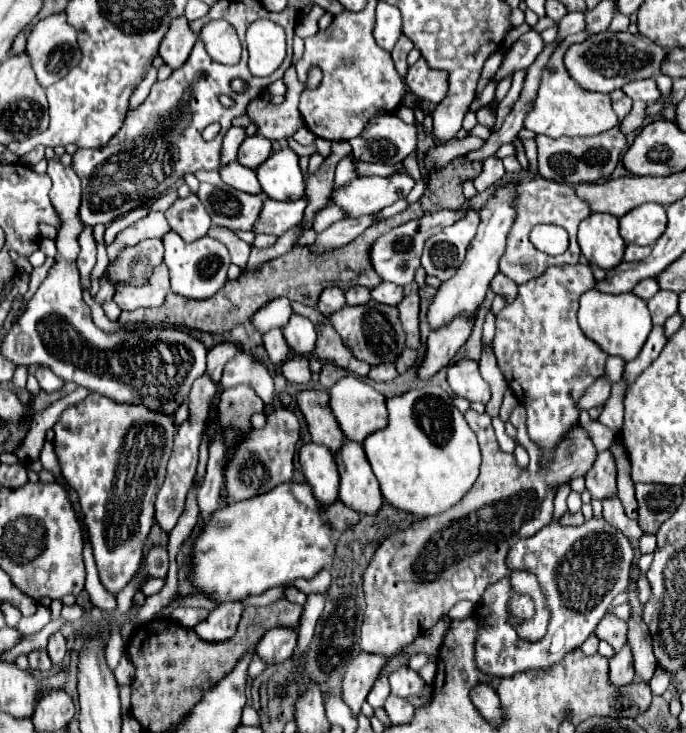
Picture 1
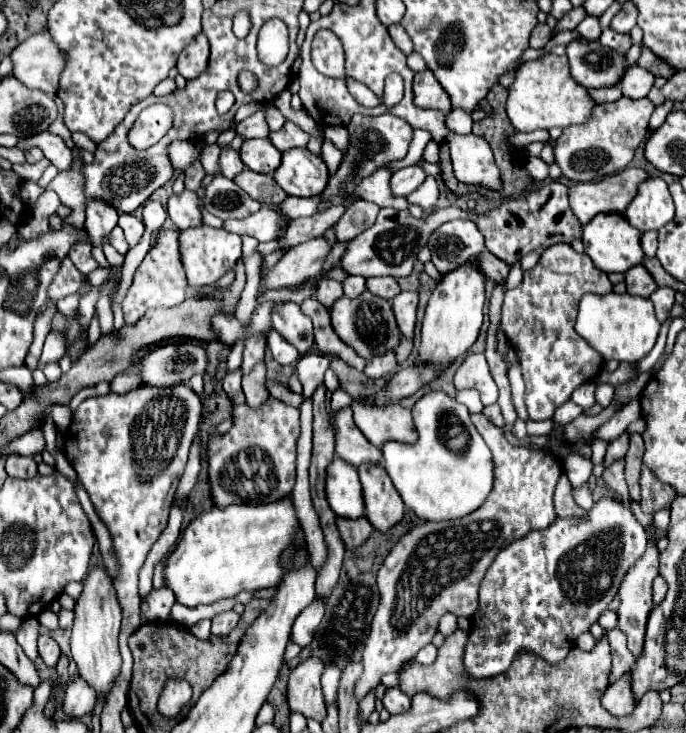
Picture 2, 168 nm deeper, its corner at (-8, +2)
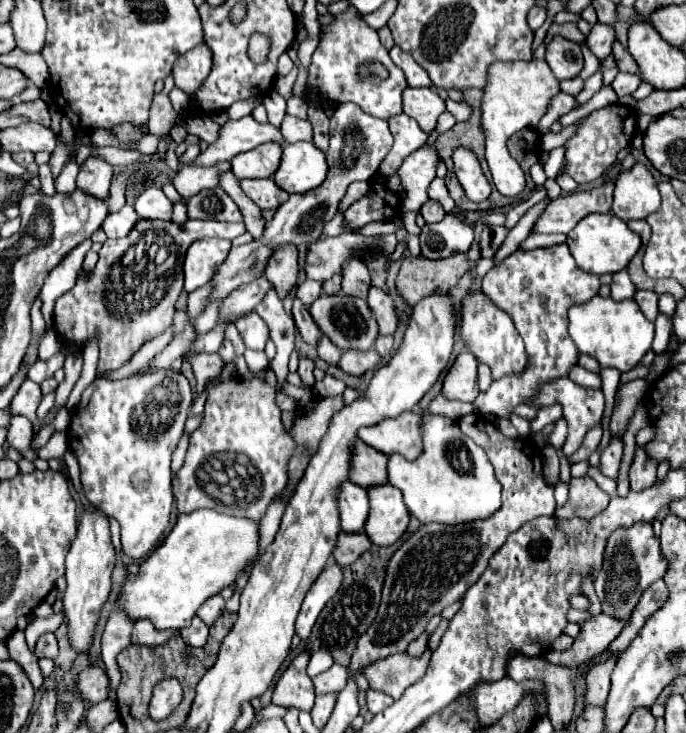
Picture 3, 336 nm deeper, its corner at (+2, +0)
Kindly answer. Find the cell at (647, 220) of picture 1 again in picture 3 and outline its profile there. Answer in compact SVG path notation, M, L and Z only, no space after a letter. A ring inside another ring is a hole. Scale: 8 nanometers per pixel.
M634 164L632 170L616 178L612 214L620 220L646 220L660 210L660 192L646 166Z

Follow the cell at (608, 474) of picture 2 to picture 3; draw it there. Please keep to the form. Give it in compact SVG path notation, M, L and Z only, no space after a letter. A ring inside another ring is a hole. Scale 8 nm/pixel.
M612 438L610 446L602 452L600 456L600 472L612 480L616 480L618 476L618 466L620 466L620 458L622 458L622 440Z

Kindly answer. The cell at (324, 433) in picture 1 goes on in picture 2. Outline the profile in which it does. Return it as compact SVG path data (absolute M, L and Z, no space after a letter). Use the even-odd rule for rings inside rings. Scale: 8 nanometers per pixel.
M350 406L336 414L336 456L356 468L366 462L382 462L382 450L370 444L364 434L356 428Z

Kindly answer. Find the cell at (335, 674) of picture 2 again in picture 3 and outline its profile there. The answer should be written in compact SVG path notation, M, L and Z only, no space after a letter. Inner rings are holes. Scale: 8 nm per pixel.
M314 652L310 658L310 664L308 664L308 676L316 678L318 674L326 672L332 664L334 662L332 662L332 656L328 656L328 652Z

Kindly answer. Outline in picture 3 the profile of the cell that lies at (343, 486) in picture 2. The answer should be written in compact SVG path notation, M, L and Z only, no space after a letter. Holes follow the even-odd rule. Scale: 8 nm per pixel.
M346 480L338 492L340 524L344 532L362 532L368 514L368 494L362 486Z

